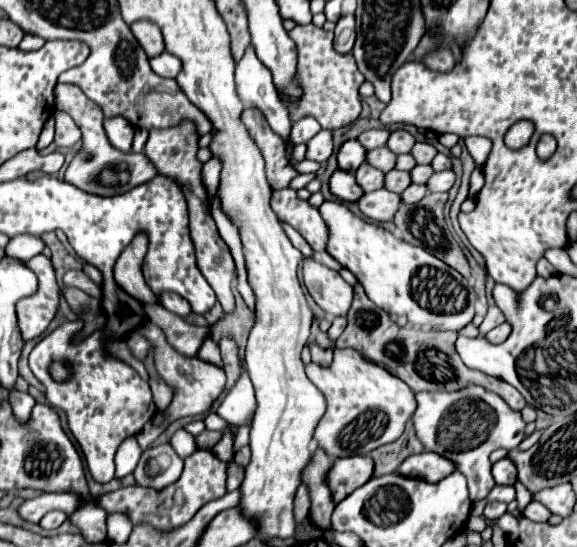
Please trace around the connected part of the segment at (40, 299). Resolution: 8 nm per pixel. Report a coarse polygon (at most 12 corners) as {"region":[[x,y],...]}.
{"region":[[52,261],[26,262],[38,275],[38,291],[16,303],[22,339],[46,331],[58,309]]}

